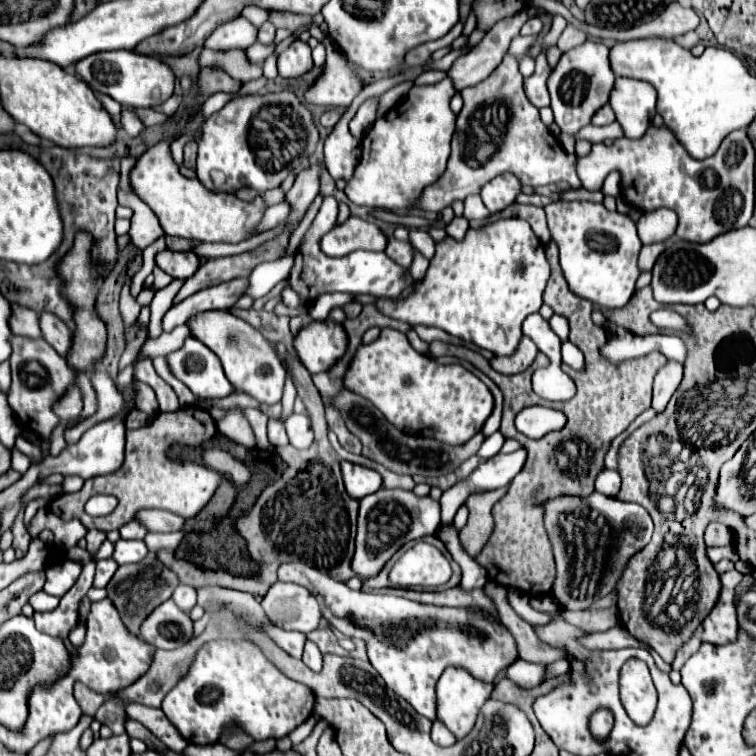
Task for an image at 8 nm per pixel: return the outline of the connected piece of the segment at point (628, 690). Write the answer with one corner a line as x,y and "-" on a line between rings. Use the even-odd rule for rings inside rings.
629,659
621,667
621,703
627,715
637,723
645,725
655,713
657,691
653,687
649,669
639,659

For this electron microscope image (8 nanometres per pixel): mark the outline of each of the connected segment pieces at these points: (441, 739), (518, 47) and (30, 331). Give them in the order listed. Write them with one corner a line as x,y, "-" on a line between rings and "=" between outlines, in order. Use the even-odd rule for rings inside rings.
439,719
433,721
431,739
433,739
433,743
437,743
437,745
441,745
441,747
451,747
451,745
455,743
455,735
453,735
=
515,37
513,43
511,43
509,53
511,53
513,57
521,57
535,41
537,41
537,37
=
11,303
9,329
13,331
13,335
23,335
23,337
41,337
39,315
37,315
35,311
31,311
29,307
17,307
17,303

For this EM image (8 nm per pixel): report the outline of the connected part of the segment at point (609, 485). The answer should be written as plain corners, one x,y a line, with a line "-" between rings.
613,469
601,471
601,475
597,475
595,479
595,489
607,497
615,497
619,493
619,487
621,487
621,475

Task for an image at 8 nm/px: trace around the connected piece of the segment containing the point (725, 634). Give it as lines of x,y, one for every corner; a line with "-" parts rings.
736,569
721,573
721,593
713,611
703,621
701,641
721,645
731,643
737,637
737,613
733,605
733,591
743,575

